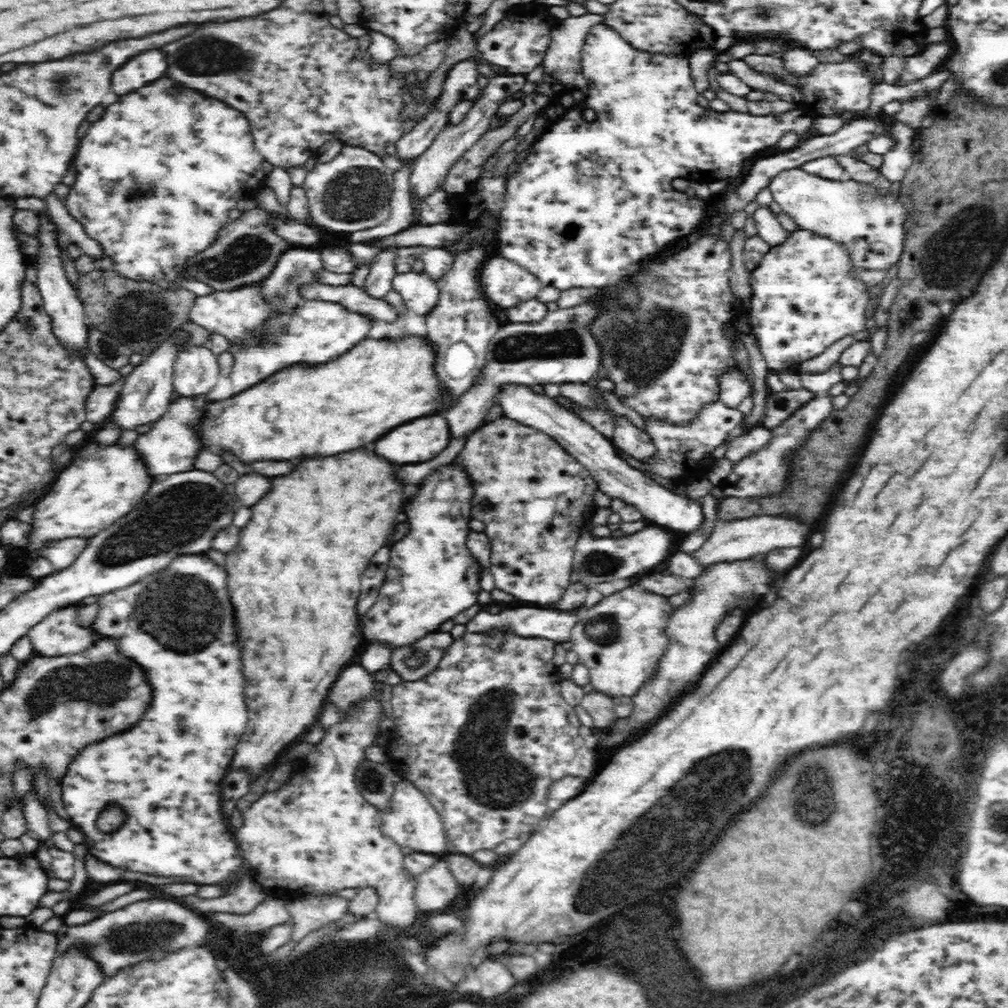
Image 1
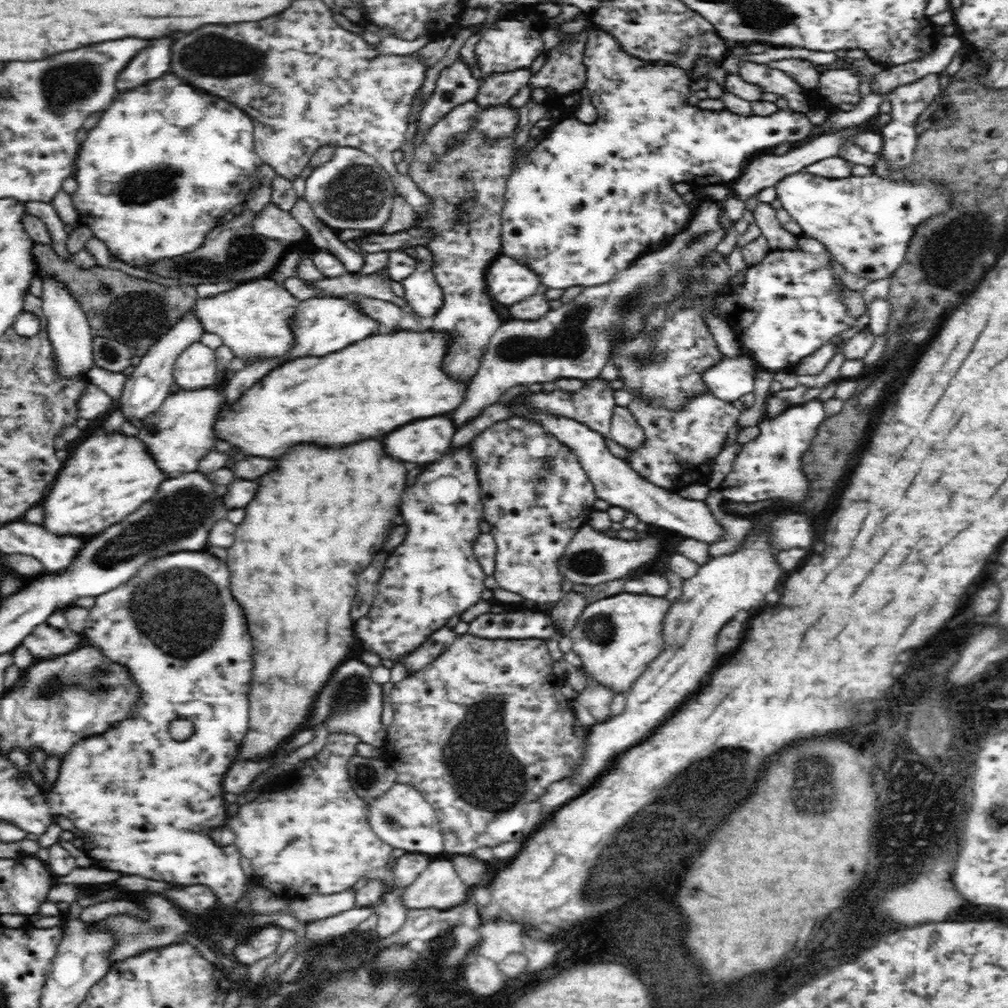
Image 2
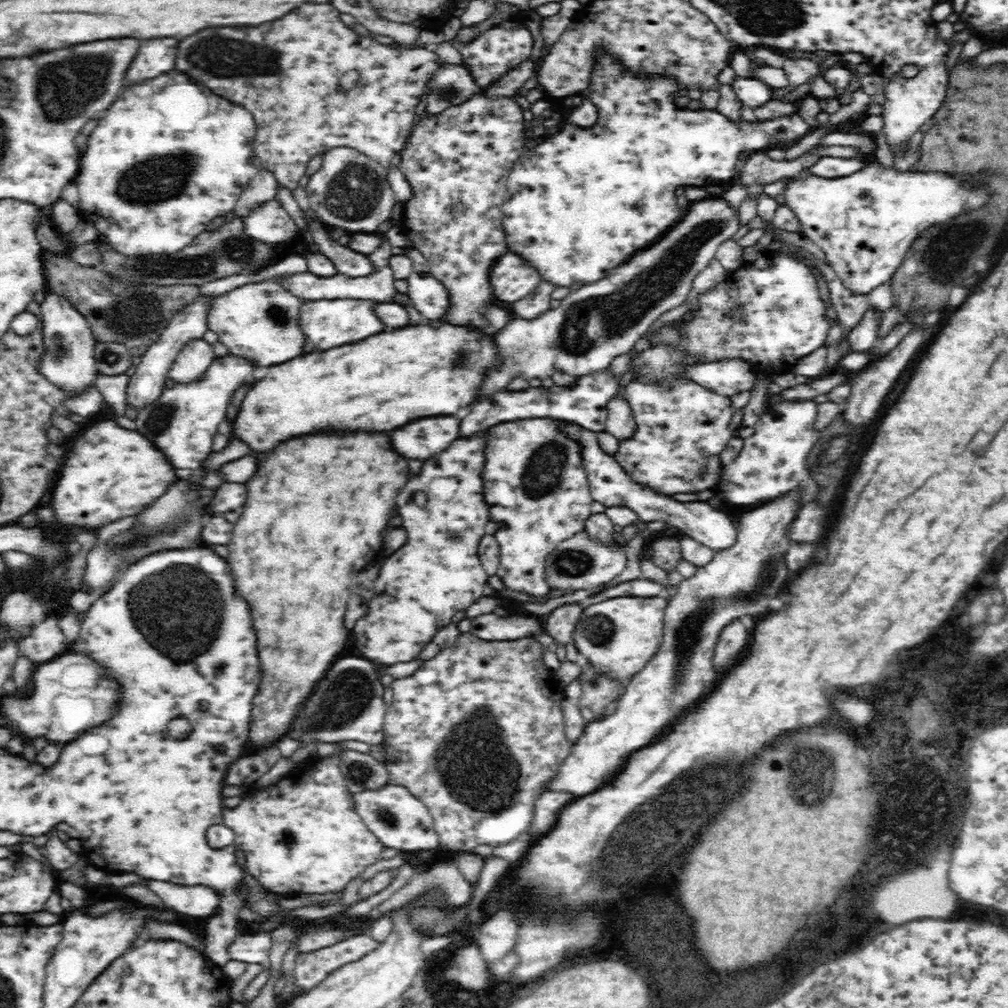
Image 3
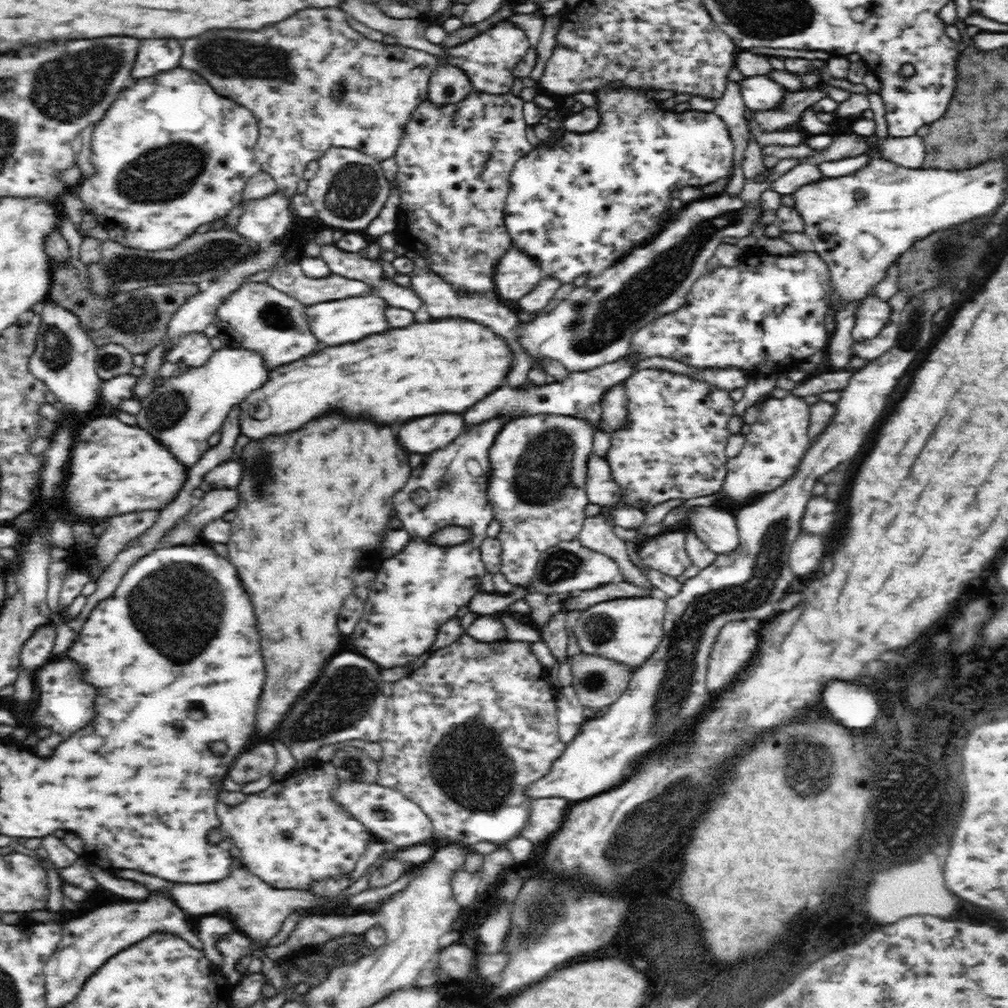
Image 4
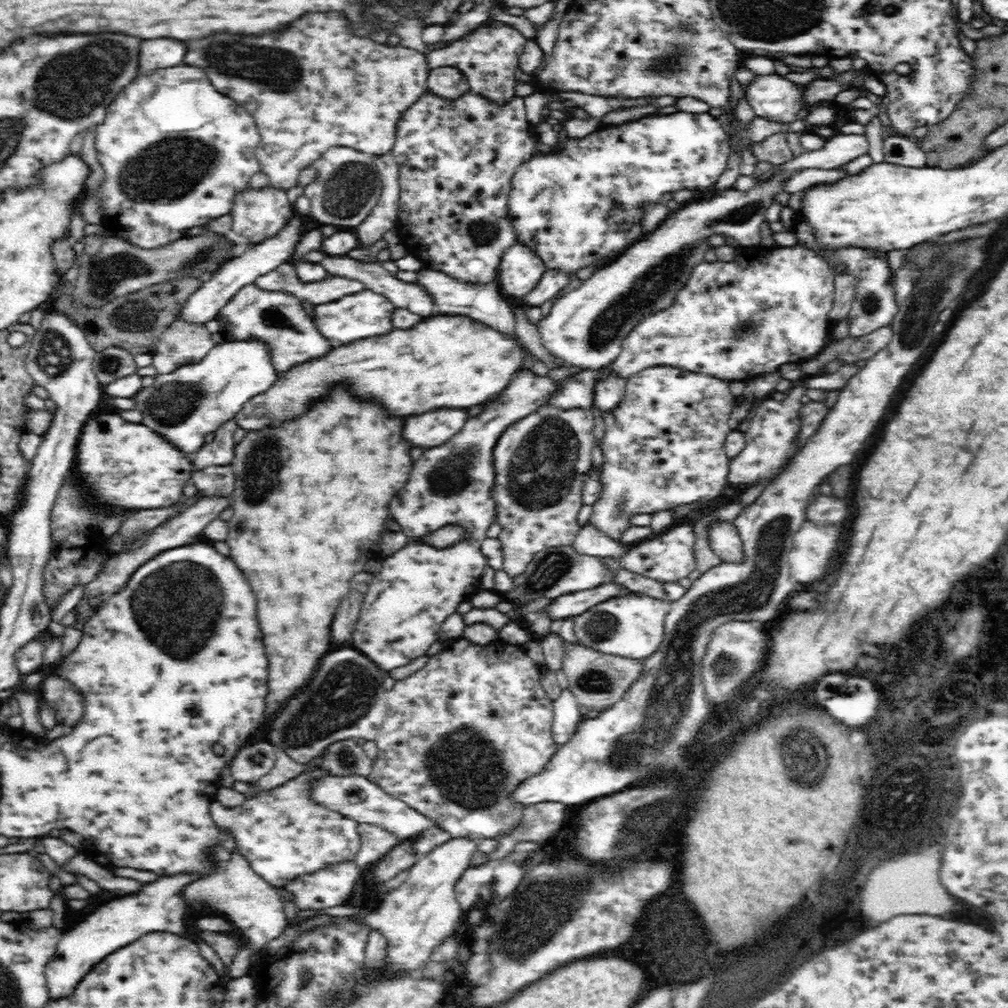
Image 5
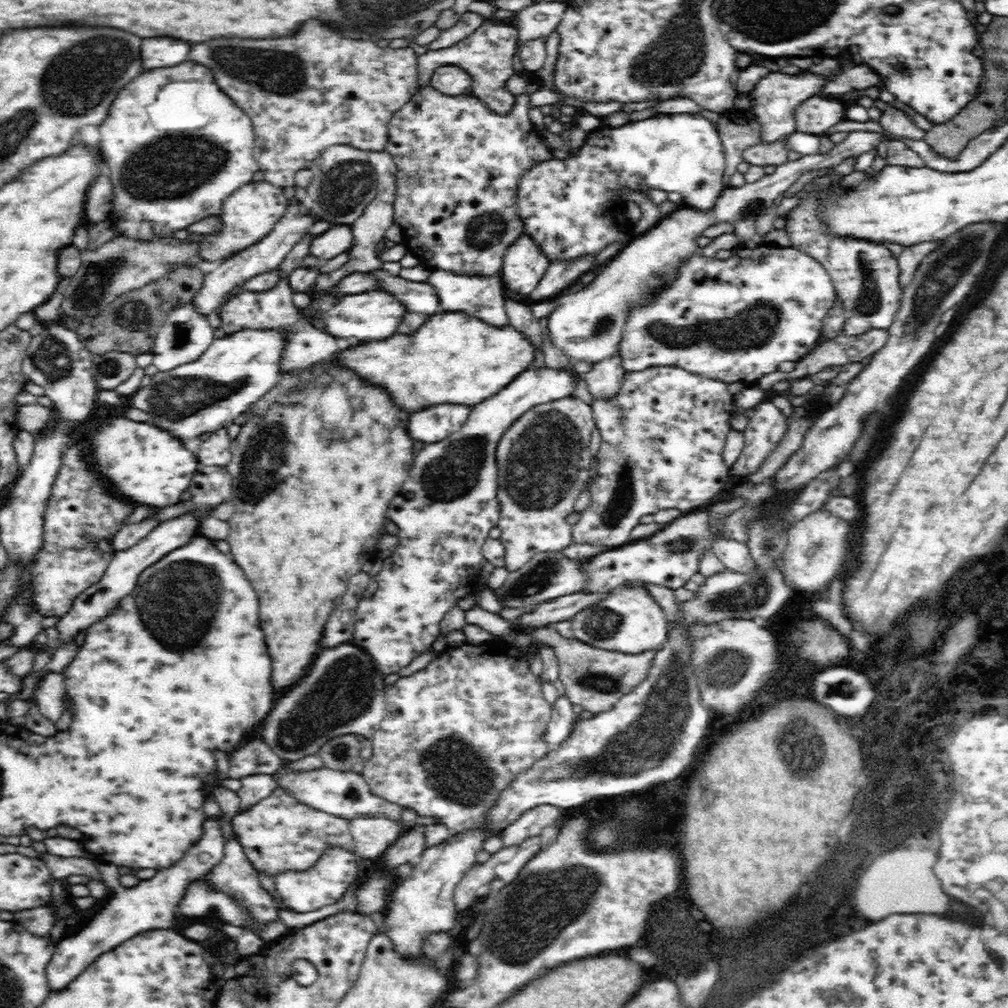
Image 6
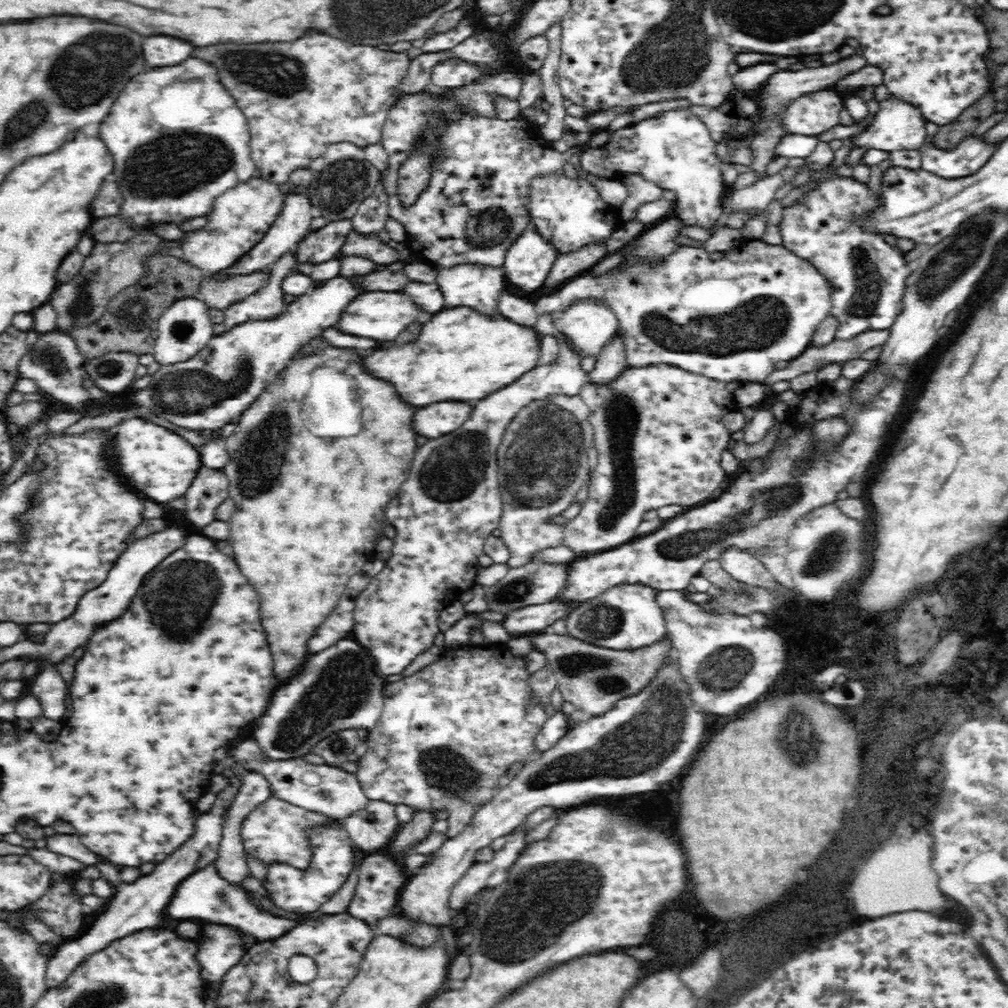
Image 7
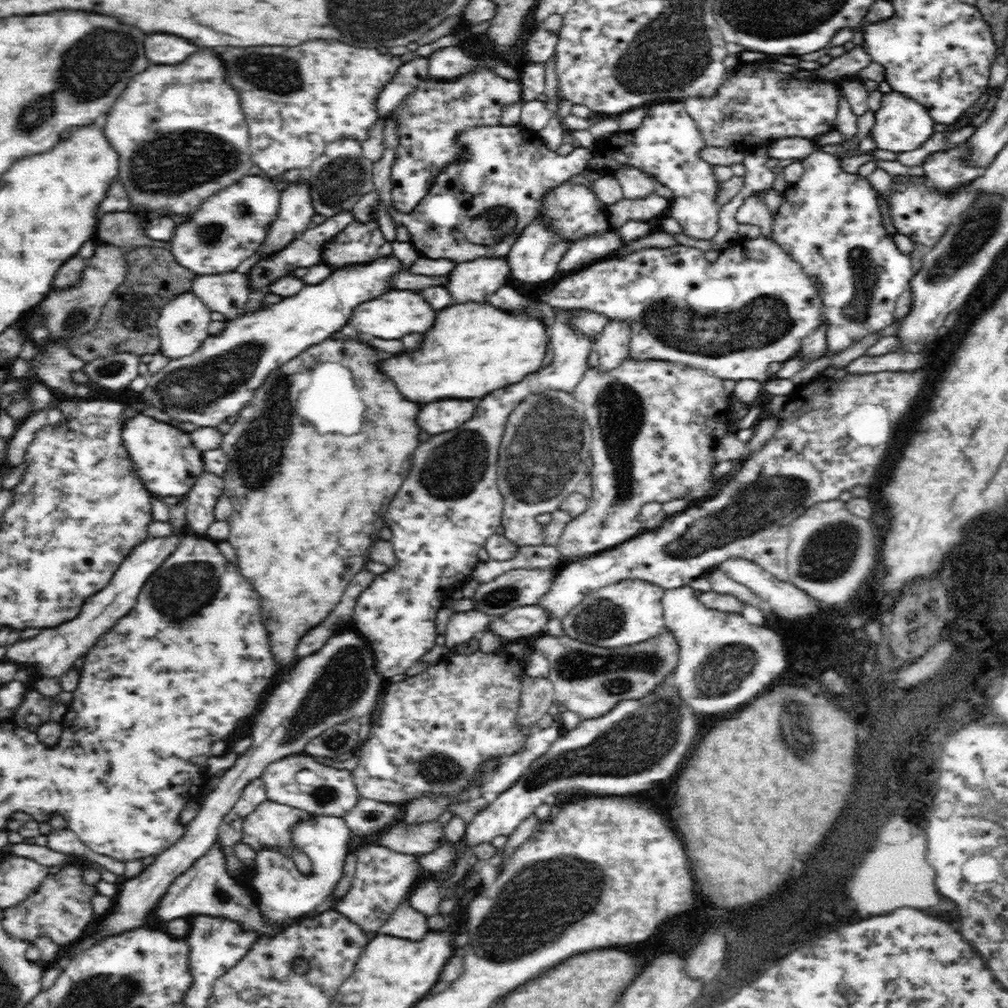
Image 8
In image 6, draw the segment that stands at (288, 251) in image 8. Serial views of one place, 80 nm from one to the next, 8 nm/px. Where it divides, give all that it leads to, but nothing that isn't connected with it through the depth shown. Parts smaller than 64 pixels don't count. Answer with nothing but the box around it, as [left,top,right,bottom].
[310,225,354,258]

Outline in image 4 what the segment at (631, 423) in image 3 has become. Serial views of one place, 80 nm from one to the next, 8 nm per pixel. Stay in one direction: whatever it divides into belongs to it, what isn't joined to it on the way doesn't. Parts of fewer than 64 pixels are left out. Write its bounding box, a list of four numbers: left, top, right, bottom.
[602,384,629,433]

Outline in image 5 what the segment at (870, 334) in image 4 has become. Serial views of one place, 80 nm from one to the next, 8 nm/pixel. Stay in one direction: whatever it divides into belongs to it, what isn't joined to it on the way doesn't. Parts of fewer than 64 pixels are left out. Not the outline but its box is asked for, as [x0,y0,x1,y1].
[794,215,899,338]

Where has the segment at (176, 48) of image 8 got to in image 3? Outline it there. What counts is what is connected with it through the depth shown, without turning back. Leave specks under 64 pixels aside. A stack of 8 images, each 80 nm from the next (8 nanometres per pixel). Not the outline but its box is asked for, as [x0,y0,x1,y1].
[126,38,174,82]

